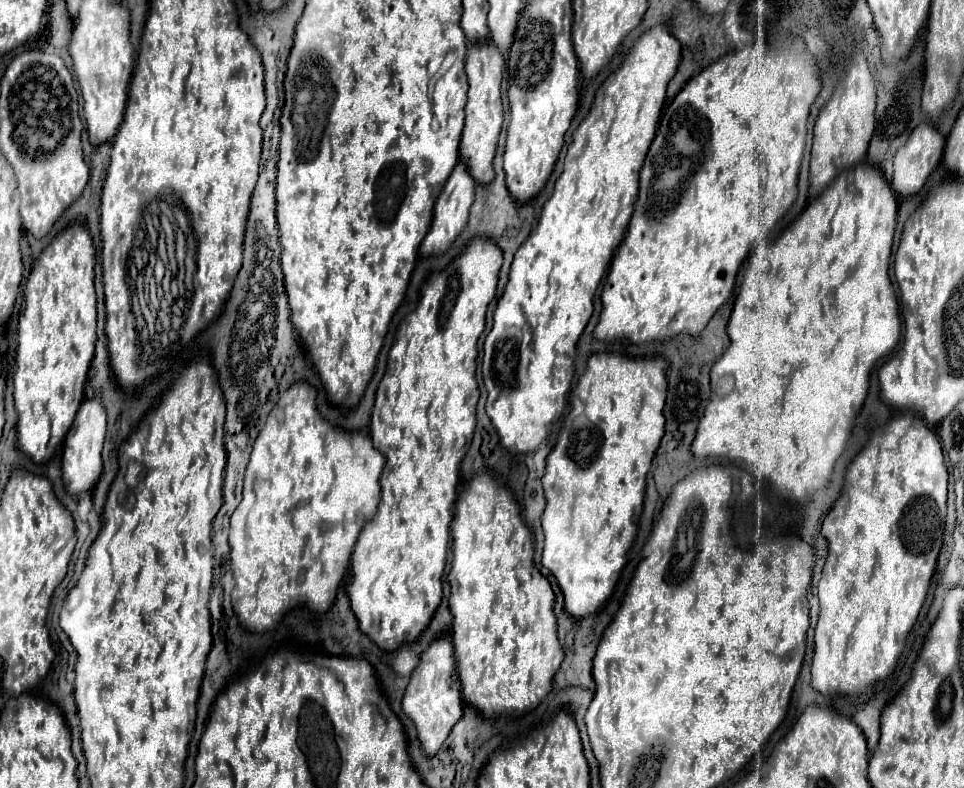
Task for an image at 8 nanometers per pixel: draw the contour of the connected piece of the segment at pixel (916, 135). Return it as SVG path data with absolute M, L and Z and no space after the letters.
M921 123L909 135L907 143L895 153L895 173L891 187L901 197L909 197L921 191L931 171L941 161L945 147L945 137L931 127Z

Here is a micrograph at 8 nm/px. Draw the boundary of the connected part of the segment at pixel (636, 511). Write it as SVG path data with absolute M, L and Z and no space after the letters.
M611 353L593 355L571 393L571 409L559 439L547 455L547 471L543 477L547 507L541 517L545 549L541 563L555 575L565 597L565 611L577 619L595 615L607 603L627 563L627 551L635 541L637 521L643 511L645 479L665 431L665 391L665 359L623 359Z

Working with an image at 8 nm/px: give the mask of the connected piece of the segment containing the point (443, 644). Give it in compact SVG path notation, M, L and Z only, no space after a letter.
M449 637L435 639L421 655L417 669L411 675L411 681L403 695L403 711L413 721L417 737L423 749L423 755L437 755L443 741L451 733L451 727L463 715L463 697L461 683L457 679L457 661L453 655L453 643Z

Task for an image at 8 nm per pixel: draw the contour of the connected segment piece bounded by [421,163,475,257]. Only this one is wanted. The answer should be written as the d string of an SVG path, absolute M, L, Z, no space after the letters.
M461 163L455 165L451 177L447 179L437 203L435 203L435 211L433 211L433 223L431 223L431 231L427 233L427 237L421 243L421 255L429 257L429 255L443 255L453 241L457 239L457 235L463 231L463 227L467 225L467 217L469 217L469 207L473 203L473 195L475 195L475 179L471 179L471 175L467 175L465 167Z

